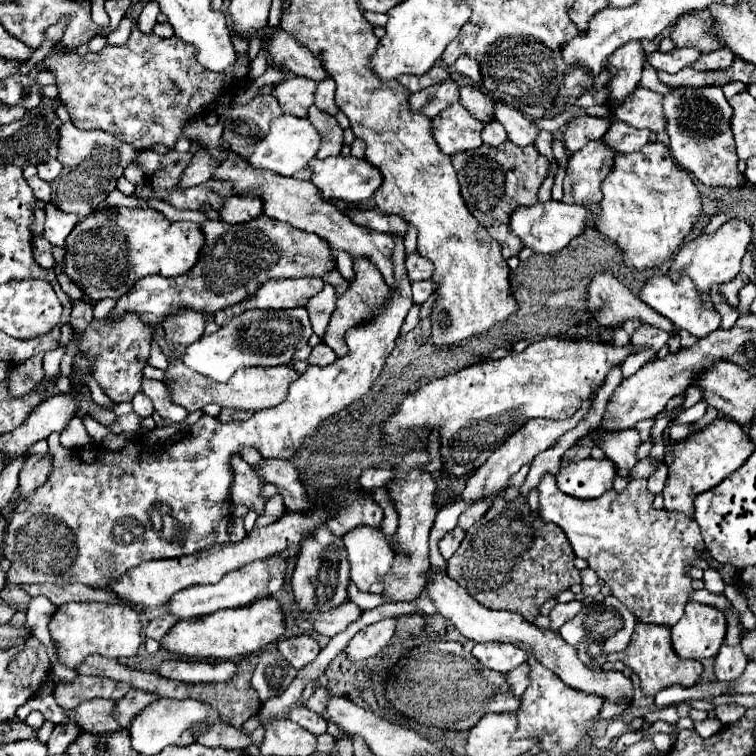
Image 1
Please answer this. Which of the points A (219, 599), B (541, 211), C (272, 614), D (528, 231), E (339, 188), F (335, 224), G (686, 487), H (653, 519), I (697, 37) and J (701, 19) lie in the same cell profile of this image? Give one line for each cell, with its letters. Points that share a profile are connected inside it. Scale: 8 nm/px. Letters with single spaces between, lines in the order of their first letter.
A
B D
C
E
F
G
H
I J

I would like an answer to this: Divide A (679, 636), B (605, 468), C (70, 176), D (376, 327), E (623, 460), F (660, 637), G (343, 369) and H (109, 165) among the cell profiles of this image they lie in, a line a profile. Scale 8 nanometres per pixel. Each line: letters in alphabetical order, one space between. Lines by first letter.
A
B
C H
D G
E
F

